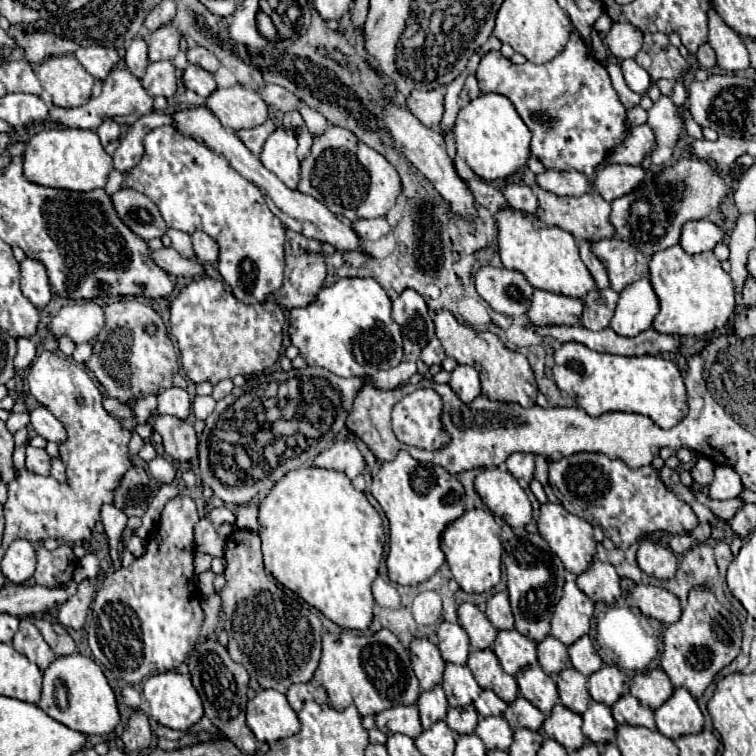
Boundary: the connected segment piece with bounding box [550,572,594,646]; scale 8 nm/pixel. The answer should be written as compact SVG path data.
M566 572L566 584L564 584L564 594L554 608L552 614L552 630L550 634L558 638L562 644L570 646L576 642L580 636L588 634L590 630L590 618L592 618L594 602L582 594L576 586L576 576L572 572Z

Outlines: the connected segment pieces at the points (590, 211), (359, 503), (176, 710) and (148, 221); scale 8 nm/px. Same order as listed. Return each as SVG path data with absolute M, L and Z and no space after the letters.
M532 186L538 196L540 212L538 218L544 220L548 226L560 226L562 230L570 232L576 240L600 240L600 238L614 238L614 226L610 226L610 204L604 202L596 192L586 192L582 196L566 196L558 198L538 186Z
M304 466L298 470L290 470L282 480L278 480L270 488L268 496L260 502L258 510L258 536L262 540L266 570L282 586L298 594L310 606L318 608L334 624L350 630L366 630L370 626L374 606L370 586L378 574L378 564L384 554L382 518L372 508L368 498L352 486L346 474L328 468Z
M162 672L162 674L154 674L144 682L144 700L148 702L148 714L150 718L154 718L158 724L172 728L172 730L180 730L186 732L190 730L194 724L200 722L204 710L202 710L202 700L196 692L196 688L190 682L190 676L178 674L178 672Z
M122 188L112 194L112 202L122 222L126 222L126 226L130 226L130 230L134 230L134 234L138 234L144 242L162 238L168 230L158 208L148 196L130 188Z

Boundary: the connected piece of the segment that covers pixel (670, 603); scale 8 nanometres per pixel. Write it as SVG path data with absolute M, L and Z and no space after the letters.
M636 584L632 590L632 602L640 608L642 614L656 618L660 622L672 624L680 618L680 602L666 588L652 584Z

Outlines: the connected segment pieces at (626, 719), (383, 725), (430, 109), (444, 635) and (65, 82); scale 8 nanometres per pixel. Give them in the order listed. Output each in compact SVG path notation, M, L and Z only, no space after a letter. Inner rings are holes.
M622 694L612 704L612 716L618 724L636 724L636 726L646 726L650 730L656 730L654 712L648 706L642 706L632 694Z
M394 706L376 716L376 728L384 734L406 734L416 738L422 732L416 706Z
M412 90L408 108L426 128L436 128L444 116L444 94L438 90Z
M442 622L438 626L438 650L446 662L452 664L466 664L468 660L468 634L460 628L458 622Z
M56 56L56 58L44 60L36 68L36 76L42 84L41 98L45 102L47 102L47 94L52 96L54 106L60 106L60 108L78 108L90 100L94 78L84 70L84 66L74 56Z

